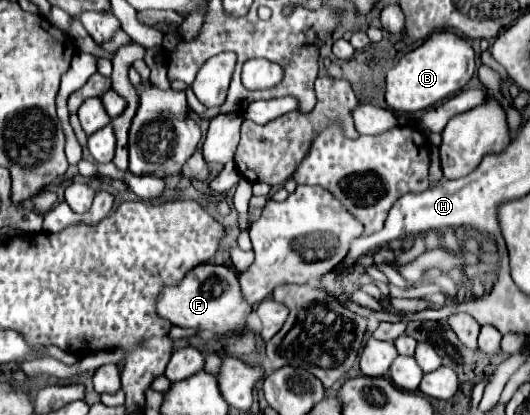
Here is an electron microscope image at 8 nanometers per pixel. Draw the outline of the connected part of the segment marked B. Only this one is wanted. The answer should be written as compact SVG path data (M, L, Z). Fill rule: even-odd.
M433 32L419 48L407 52L387 74L385 100L395 112L417 112L461 92L476 70L471 44L453 32Z

